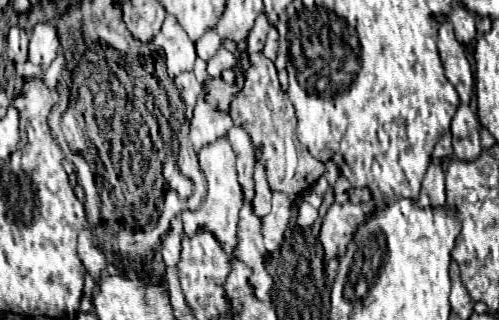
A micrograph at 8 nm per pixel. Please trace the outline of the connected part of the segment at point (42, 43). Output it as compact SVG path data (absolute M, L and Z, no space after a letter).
M53 22L37 24L29 38L29 62L47 70L49 64L55 60L57 52L59 52L59 40L55 24Z

